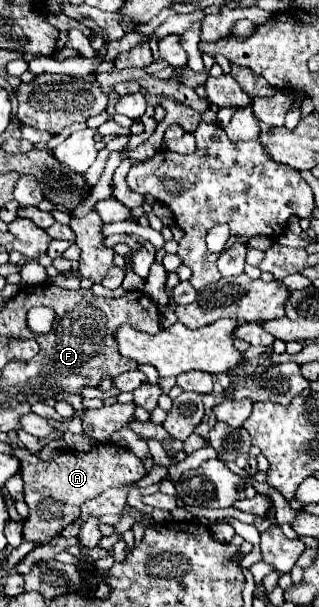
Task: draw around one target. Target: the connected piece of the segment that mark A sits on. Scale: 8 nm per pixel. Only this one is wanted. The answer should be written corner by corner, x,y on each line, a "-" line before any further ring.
97,444
91,452
67,450
45,462
29,450
19,448
17,458
23,470
25,502
29,504
29,516
23,522
23,538
39,544
47,544
49,540
57,538
65,526
75,522
85,500
99,496
107,488
127,486
145,476
143,462
131,450
115,444

